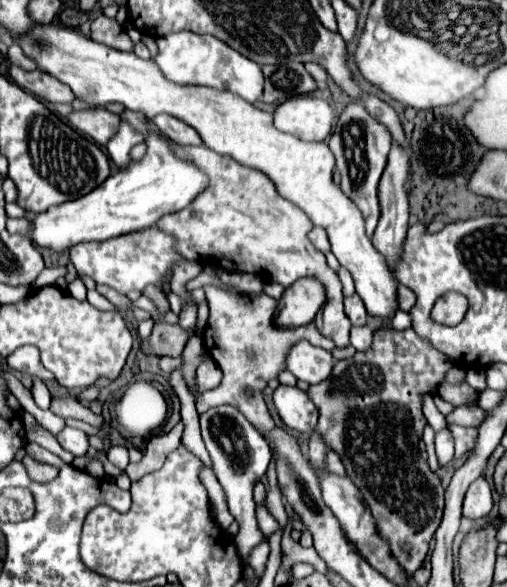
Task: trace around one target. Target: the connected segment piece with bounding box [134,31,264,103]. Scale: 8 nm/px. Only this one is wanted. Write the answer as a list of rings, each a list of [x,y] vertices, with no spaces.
[[[178,31],[178,33],[158,37],[156,43],[158,43],[156,57],[152,57],[142,43],[134,47],[134,53],[142,59],[154,61],[164,73],[164,77],[168,77],[170,81],[180,83],[180,85],[204,85],[204,87],[214,87],[214,89],[226,89],[240,95],[248,103],[254,103],[260,99],[262,83],[264,83],[260,67],[254,61],[240,55],[238,51],[234,51],[232,47],[228,47],[226,43],[222,43],[220,39],[212,35]]]

